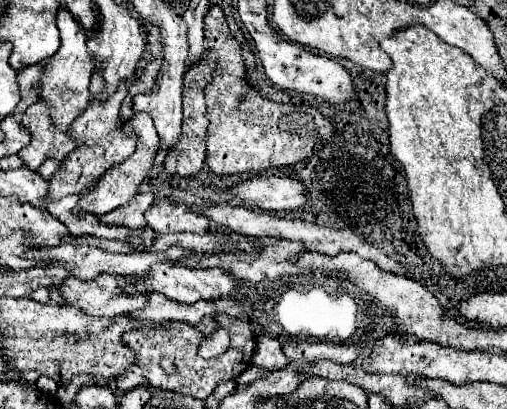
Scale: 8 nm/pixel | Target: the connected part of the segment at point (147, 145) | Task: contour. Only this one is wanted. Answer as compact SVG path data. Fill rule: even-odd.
M134 113L134 117L126 123L126 131L136 131L138 133L138 143L136 143L136 151L124 161L118 163L114 167L110 167L110 171L106 171L106 175L102 175L102 179L98 179L98 187L92 193L82 193L80 201L76 205L78 211L84 213L94 213L94 215L104 215L108 211L114 211L116 207L126 205L136 193L140 183L144 181L148 169L154 165L154 157L158 155L158 135L152 123L152 117L148 113Z

